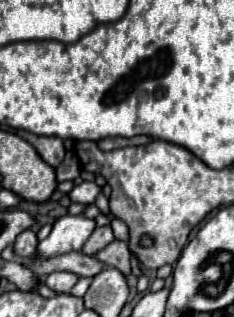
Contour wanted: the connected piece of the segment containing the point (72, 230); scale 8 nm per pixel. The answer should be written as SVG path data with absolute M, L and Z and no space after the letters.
M66 214L60 220L56 220L50 236L38 244L38 256L50 258L72 250L82 250L84 242L88 240L94 228L96 228L96 222L92 218L84 214L78 214L78 216Z

